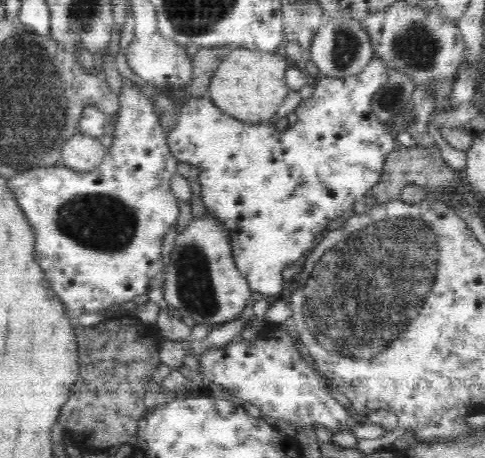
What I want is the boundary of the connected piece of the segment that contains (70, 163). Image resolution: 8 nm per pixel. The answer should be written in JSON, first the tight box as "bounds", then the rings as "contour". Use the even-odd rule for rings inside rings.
{"bounds":[60,133,106,172],"contour":[[[79,133],[65,141],[60,161],[63,161],[65,167],[89,172],[101,165],[105,154],[106,148],[101,144],[100,138]]]}

